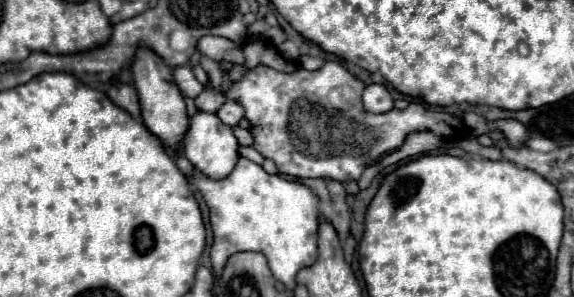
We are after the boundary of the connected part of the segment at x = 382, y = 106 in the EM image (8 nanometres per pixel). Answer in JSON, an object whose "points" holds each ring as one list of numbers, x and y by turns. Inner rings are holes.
{"points":[[370,84,364,88,364,108,368,112,388,112,394,108,394,100,392,100,392,94,388,92,388,88,384,84]]}

